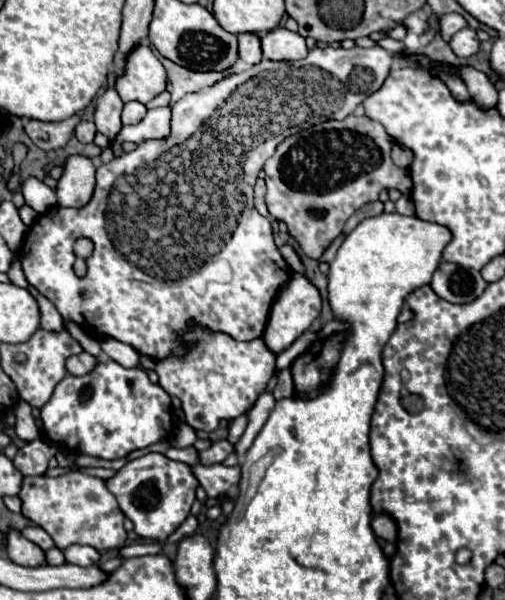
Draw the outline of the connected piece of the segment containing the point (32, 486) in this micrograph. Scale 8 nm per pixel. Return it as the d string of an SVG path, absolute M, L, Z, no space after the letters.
M67 472L57 478L25 476L19 498L21 514L33 524L41 526L61 550L71 544L87 544L99 552L125 546L125 514L101 478L87 476L83 472Z

